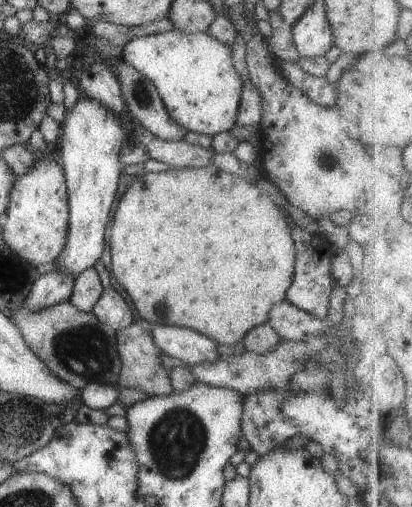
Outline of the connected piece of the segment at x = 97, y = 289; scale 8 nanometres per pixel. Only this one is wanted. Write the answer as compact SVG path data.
M86 268L76 276L73 292L70 296L71 304L74 304L83 312L91 313L93 307L101 298L103 289L99 274L95 271L95 268Z

